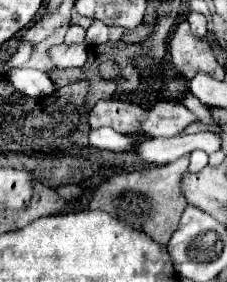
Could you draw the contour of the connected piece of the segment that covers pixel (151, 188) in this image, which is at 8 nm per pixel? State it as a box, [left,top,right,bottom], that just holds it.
[89,154,189,244]

